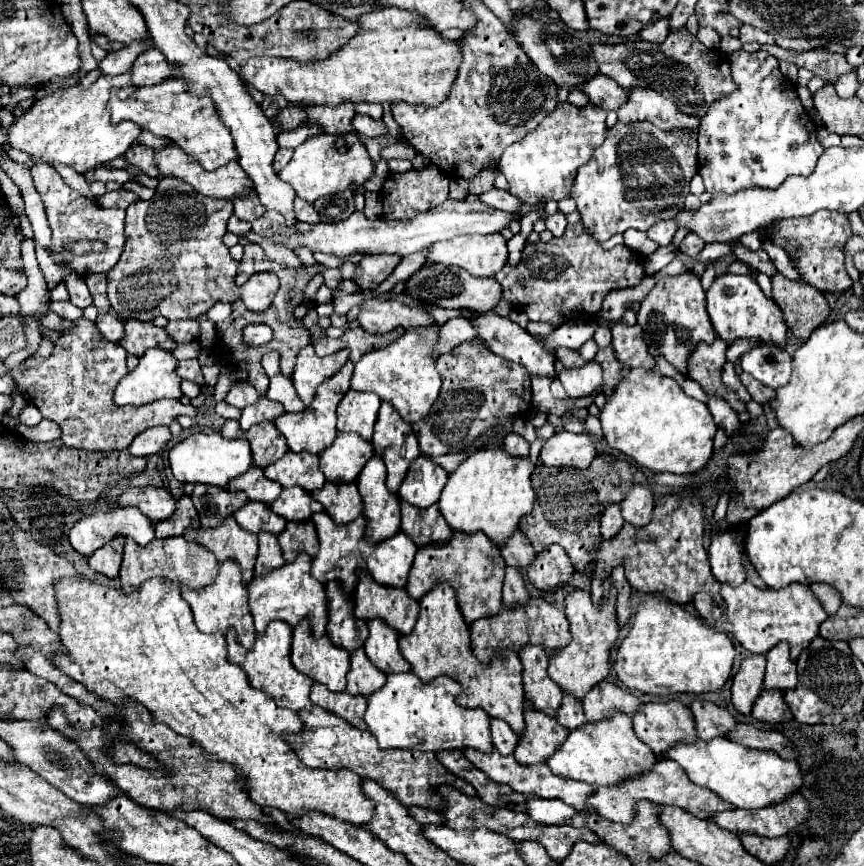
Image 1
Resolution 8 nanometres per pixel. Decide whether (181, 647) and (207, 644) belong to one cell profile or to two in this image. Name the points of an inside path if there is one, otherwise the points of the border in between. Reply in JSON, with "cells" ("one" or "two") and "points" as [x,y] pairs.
{"cells":"one","points":[[194,647]]}

